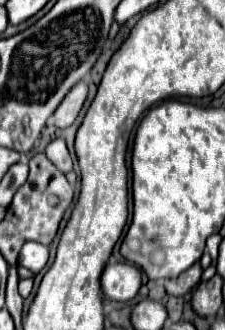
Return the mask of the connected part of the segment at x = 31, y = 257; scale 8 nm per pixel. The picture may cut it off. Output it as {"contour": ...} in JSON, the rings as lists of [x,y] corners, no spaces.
{"contour":[[[25,242],[19,254],[19,266],[29,268],[33,274],[39,274],[49,260],[49,248],[39,242]]]}

